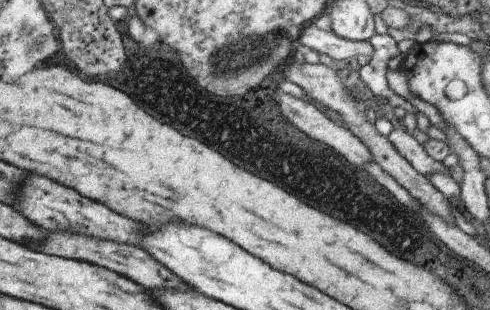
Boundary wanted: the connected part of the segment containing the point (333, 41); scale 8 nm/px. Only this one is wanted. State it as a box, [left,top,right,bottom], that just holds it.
[297,25,373,60]

